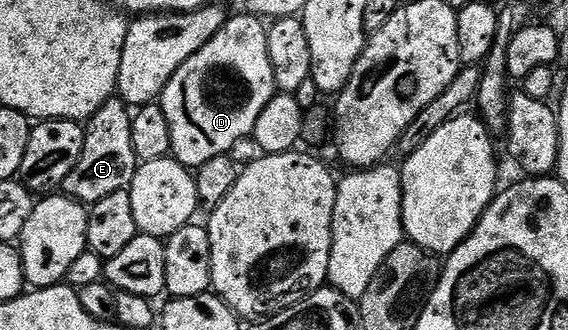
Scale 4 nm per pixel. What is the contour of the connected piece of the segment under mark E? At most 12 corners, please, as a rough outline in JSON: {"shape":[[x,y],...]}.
{"shape":[[112,98],[85,121],[60,186],[92,205],[130,187],[140,161],[131,109]]}

